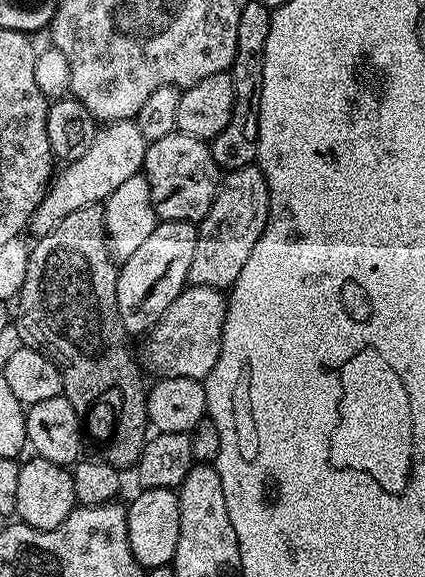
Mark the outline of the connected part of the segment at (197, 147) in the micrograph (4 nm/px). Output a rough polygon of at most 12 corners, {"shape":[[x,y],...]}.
{"shape":[[208,141],[148,143],[159,220],[203,220],[221,187]]}

